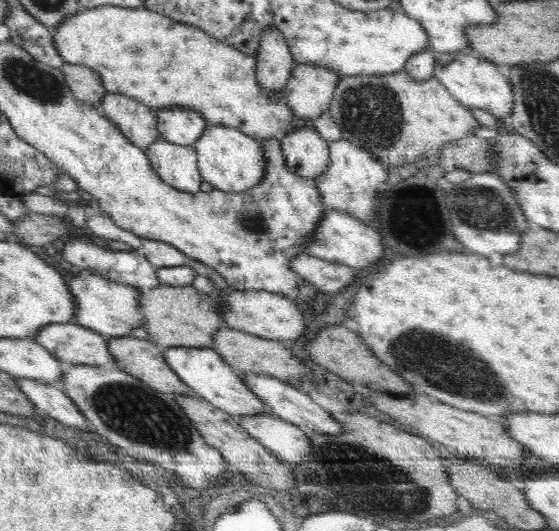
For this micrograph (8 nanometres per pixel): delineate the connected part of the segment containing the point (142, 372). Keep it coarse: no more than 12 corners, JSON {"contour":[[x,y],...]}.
{"contour":[[108,337],[113,367],[164,393],[197,397],[162,349],[146,339]]}

